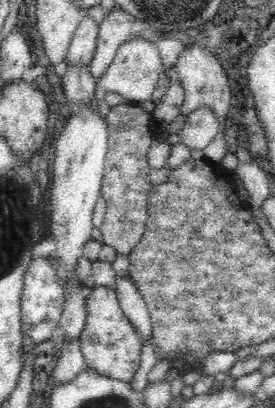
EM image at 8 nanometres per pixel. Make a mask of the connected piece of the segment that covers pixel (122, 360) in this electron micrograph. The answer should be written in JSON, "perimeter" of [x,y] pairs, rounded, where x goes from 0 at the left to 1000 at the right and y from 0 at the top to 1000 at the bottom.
{"perimeter":[[[342,701],[313,735],[313,762],[320,784],[287,828],[316,897],[364,919],[469,939],[502,912],[524,836],[473,779],[451,772],[422,708]]]}

